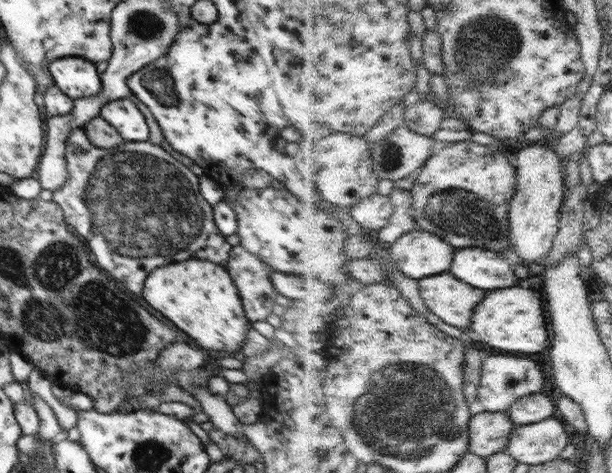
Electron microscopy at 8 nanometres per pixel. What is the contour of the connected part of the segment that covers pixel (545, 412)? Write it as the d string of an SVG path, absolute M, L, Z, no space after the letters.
M535 393L521 398L510 410L510 414L517 426L539 423L553 417L557 411L557 404L551 397L543 393Z

